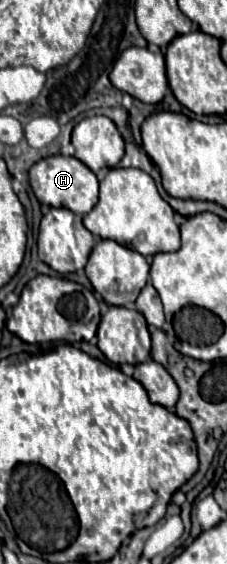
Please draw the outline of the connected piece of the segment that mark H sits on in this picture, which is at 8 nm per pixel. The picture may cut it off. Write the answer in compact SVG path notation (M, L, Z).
M51 155L51 157L37 161L29 169L29 183L31 183L35 197L41 203L51 205L51 207L65 207L77 215L89 213L95 207L97 195L99 195L99 181L97 181L95 173L75 157Z

